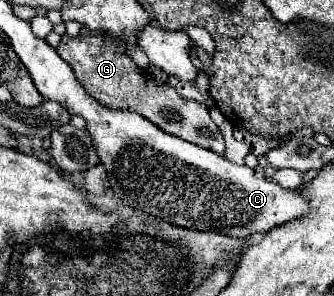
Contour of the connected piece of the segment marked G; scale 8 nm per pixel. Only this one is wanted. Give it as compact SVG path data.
M63 35L61 43L57 47L57 53L71 65L75 77L83 85L83 89L95 97L99 103L109 105L113 109L129 109L135 111L149 121L153 121L157 127L161 127L165 133L171 133L183 141L195 143L199 147L205 147L217 155L225 155L225 141L219 131L219 127L211 121L209 109L203 103L183 99L173 87L167 83L157 83L147 71L139 69L133 59L125 53L121 53L111 37L105 35L81 35L81 37L69 37Z

